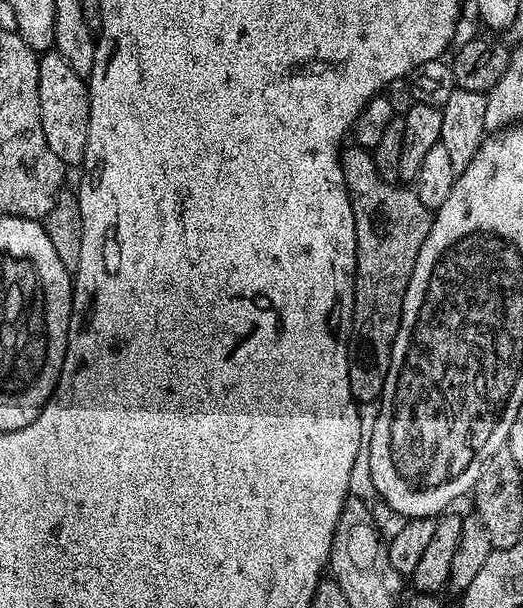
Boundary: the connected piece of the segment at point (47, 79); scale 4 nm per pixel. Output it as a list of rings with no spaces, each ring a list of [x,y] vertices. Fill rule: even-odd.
[[[52,48],[39,54],[37,68],[37,96],[41,104],[41,128],[45,128],[45,142],[68,167],[78,167],[85,156],[85,140],[89,128],[89,104],[84,75],[69,68],[69,60]]]

